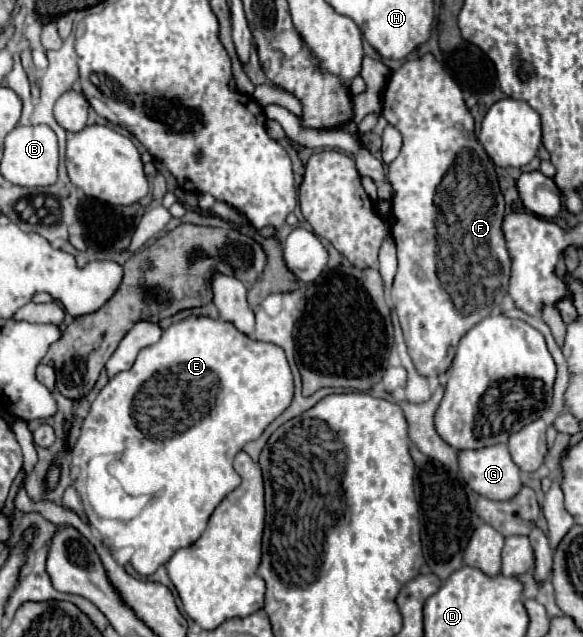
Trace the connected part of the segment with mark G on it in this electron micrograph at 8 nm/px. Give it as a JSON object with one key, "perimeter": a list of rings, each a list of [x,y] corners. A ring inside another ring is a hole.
{"perimeter":[[[498,443],[496,447],[482,447],[480,451],[460,451],[458,465],[468,487],[472,487],[478,495],[484,495],[488,499],[498,499],[498,501],[512,499],[522,487],[522,473],[512,463],[510,451],[504,443]]]}

